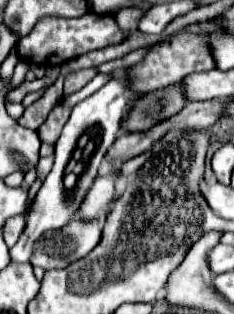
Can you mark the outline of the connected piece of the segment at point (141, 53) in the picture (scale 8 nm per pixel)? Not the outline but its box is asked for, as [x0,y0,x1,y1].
[97,46,150,73]

